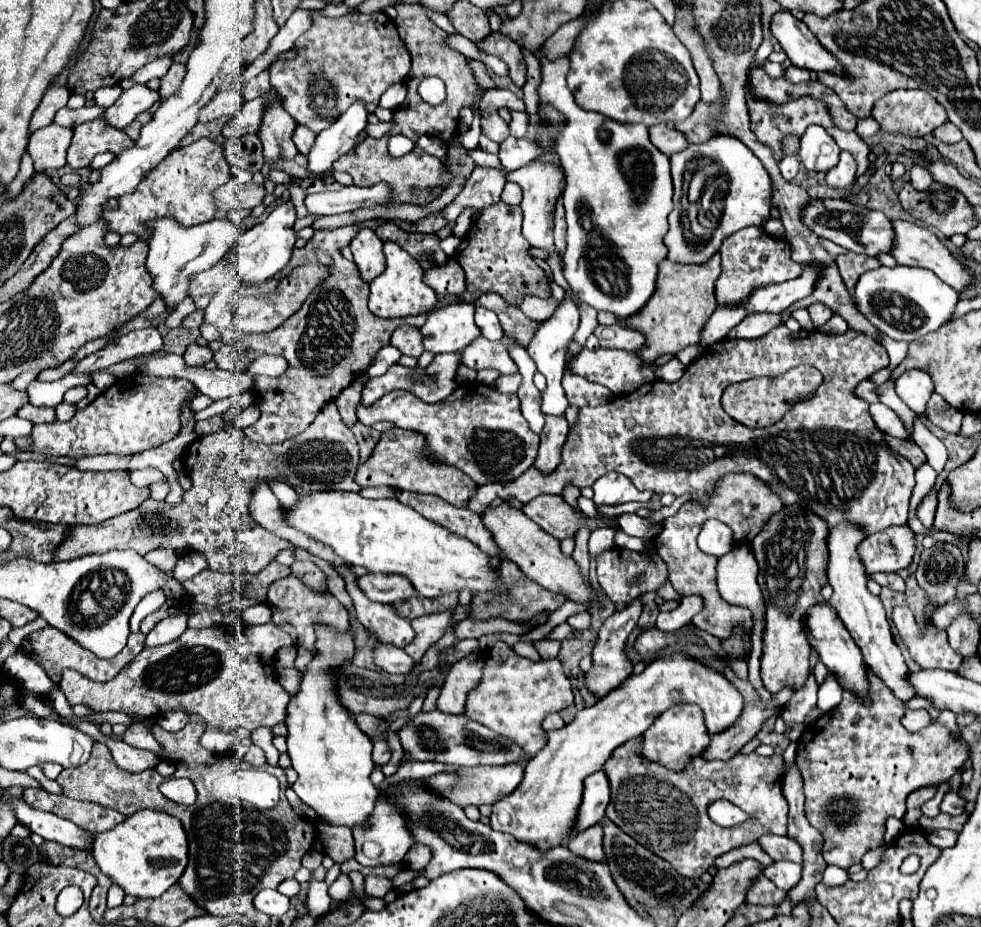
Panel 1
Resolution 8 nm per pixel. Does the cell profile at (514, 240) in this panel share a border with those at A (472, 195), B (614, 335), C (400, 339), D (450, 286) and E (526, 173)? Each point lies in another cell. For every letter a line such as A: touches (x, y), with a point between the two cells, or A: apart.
A: touches (489, 205)
B: apart
C: apart
D: touches (463, 273)
E: touches (521, 228)

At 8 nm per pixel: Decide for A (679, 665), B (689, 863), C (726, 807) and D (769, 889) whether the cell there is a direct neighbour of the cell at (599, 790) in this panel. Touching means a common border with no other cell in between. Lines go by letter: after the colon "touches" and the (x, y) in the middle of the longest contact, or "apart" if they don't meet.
A: touches (582, 796)
B: touches (610, 790)
C: apart
D: apart

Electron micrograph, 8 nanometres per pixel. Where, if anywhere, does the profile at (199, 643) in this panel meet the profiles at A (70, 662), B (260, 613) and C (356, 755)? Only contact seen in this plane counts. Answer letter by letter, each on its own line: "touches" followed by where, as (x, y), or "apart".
A: touches (95, 680)
B: touches (255, 624)
C: touches (286, 710)

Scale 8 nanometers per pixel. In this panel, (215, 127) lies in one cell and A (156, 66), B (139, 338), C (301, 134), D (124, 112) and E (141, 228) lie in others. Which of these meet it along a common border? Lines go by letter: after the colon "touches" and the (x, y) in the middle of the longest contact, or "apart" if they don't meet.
A: apart
B: apart
C: apart
D: apart
E: touches (197, 140)

